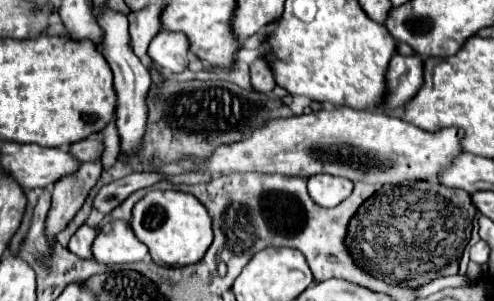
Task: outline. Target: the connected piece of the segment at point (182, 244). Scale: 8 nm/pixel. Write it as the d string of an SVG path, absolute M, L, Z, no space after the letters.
M150 191L134 205L130 227L134 235L150 249L156 265L184 267L198 263L212 243L212 219L206 207L194 195L182 191Z

